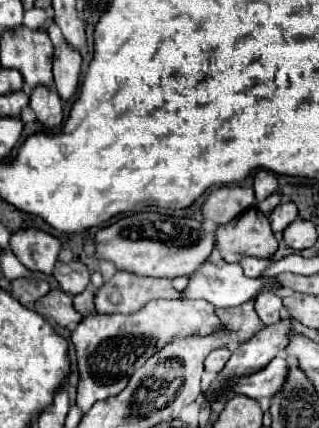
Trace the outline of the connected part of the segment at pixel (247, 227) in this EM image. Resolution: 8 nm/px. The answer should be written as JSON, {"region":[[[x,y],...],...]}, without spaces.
{"region":[[[255,206],[243,212],[243,216],[231,220],[231,224],[217,226],[215,238],[215,248],[225,262],[239,262],[245,256],[271,258],[277,250],[277,240],[269,220]]]}

